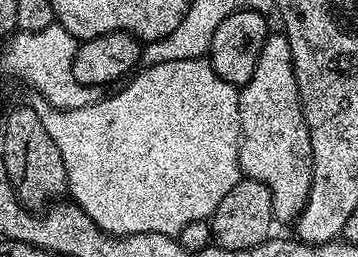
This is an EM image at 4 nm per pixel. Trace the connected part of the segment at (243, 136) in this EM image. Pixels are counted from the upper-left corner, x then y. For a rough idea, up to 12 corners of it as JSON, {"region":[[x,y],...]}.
{"region":[[269,32],[240,89],[240,172],[277,222],[310,193],[290,43]]}

